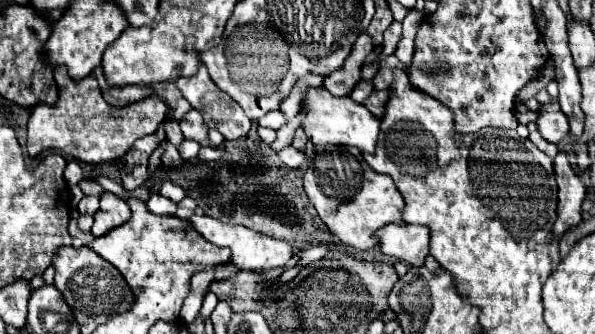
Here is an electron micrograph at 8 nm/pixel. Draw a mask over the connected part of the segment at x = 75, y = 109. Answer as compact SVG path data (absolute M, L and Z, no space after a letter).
M57 66L55 82L59 88L57 104L37 104L27 122L27 152L31 156L57 148L65 156L83 162L111 162L127 154L135 140L153 134L167 114L167 104L159 98L145 98L123 108L107 104L93 74L77 82L69 76L65 66Z

